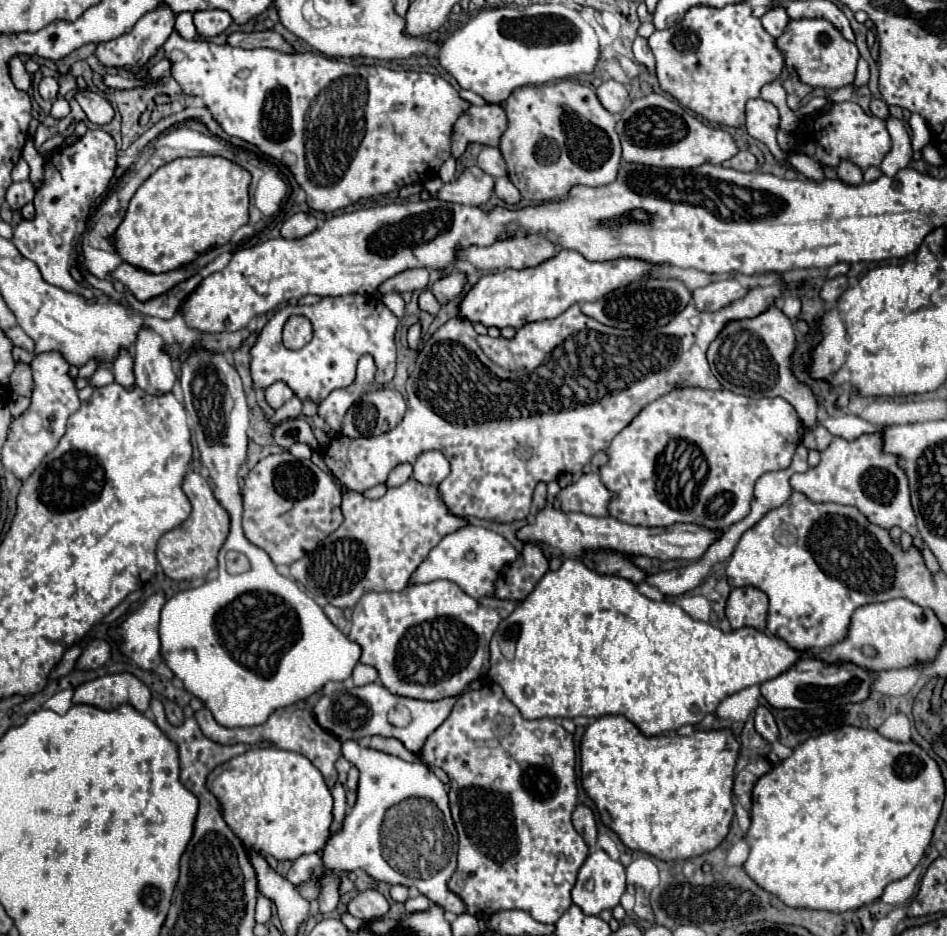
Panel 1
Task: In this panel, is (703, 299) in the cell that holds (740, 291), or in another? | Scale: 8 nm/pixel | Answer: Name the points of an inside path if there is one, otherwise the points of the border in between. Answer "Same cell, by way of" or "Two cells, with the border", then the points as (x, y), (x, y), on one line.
Same cell, by way of (721, 289)

